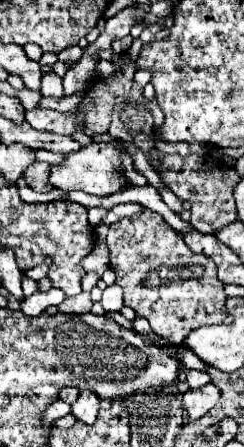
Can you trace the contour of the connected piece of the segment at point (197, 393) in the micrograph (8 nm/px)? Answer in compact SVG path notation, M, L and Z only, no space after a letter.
M206 384L202 388L196 390L188 390L182 400L184 400L184 408L188 410L190 420L198 420L202 418L220 398L220 390L214 384Z

